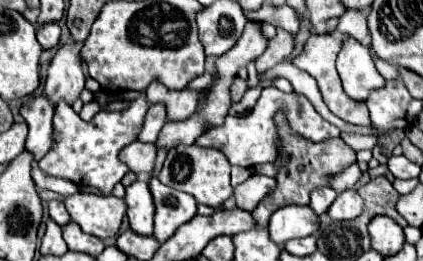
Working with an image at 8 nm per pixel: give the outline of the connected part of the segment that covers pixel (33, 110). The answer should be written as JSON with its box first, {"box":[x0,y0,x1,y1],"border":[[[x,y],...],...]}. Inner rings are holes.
{"box":[21,95,53,161],"border":[[[41,95],[33,101],[25,103],[21,107],[21,115],[29,125],[29,135],[25,141],[25,151],[33,155],[35,161],[41,161],[41,157],[51,149],[53,145],[53,105]]]}

